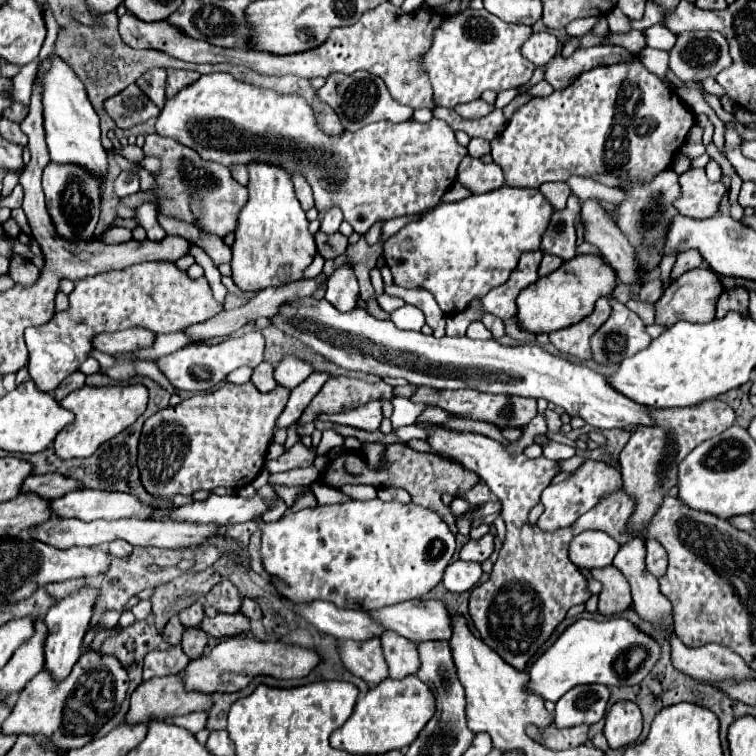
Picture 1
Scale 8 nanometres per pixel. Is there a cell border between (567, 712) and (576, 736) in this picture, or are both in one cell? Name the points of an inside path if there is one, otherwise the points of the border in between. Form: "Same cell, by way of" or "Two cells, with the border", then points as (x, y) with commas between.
Two cells, with the border (554, 723), (556, 729), (571, 729), (575, 726), (582, 725), (587, 725), (588, 727)

